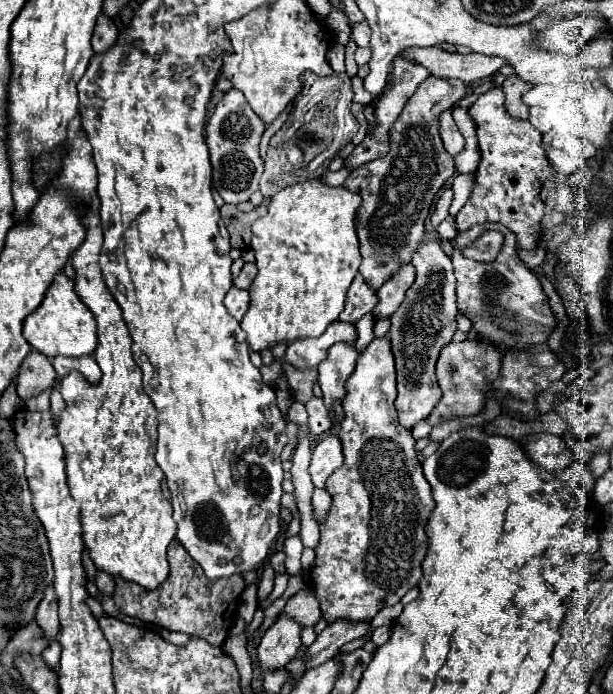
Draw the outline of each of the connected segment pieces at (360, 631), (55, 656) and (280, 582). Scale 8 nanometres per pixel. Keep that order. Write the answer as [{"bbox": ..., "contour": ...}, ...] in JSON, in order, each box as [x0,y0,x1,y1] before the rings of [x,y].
[{"bbox":[306,619,370,667],"contour":[[[336,619],[308,647],[308,653],[306,653],[308,667],[316,667],[316,665],[330,661],[334,655],[338,655],[338,649],[342,645],[364,637],[368,633],[368,629],[370,629],[370,621],[368,623],[366,621],[352,623],[348,619]]]},{"bbox":[40,641,60,669],"contour":[[[52,641],[52,643],[42,651],[40,657],[42,657],[42,661],[44,661],[48,667],[56,669],[58,663],[60,663],[60,645],[58,645],[56,641]]]},{"bbox":[262,573,289,609],"contour":[[[286,573],[277,574],[275,576],[273,591],[270,594],[270,596],[266,599],[266,601],[264,601],[264,605],[262,605],[262,609],[266,609],[266,607],[268,607],[270,603],[273,603],[276,599],[282,596],[282,594],[287,588],[288,579],[289,579],[289,575],[287,575]]]}]

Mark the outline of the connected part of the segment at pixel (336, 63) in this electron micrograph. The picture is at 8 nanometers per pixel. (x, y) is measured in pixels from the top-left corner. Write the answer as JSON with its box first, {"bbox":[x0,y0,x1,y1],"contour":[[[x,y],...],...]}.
{"bbox":[326,43,344,73],"contour":[[[334,43],[328,49],[326,57],[328,57],[328,63],[334,69],[334,73],[342,73],[344,71],[344,47],[340,43]]]}

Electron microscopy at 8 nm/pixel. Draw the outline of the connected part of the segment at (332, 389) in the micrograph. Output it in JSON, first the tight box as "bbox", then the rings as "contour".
{"bbox":[318,343,356,421],"contour":[[[336,343],[330,347],[326,363],[318,365],[318,385],[322,389],[324,407],[334,421],[334,403],[346,397],[346,381],[356,367],[356,349],[346,347],[346,343]]]}

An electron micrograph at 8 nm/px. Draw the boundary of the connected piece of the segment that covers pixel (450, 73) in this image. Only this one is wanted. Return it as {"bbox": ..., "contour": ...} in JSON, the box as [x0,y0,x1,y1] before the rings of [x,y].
{"bbox":[402,47,508,81],"contour":[[[410,47],[402,51],[402,55],[424,65],[434,77],[454,77],[462,81],[482,81],[492,77],[500,67],[508,65],[504,57],[488,57],[482,53],[448,53],[440,47]]]}

